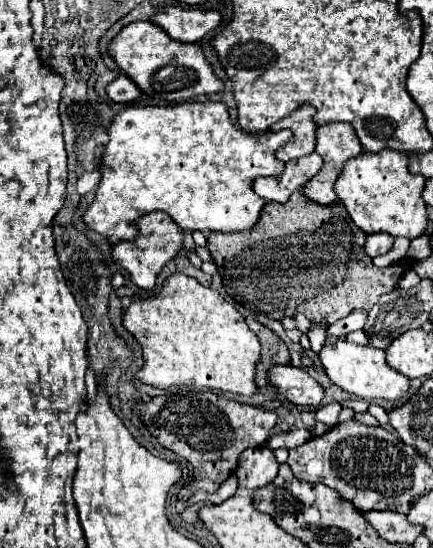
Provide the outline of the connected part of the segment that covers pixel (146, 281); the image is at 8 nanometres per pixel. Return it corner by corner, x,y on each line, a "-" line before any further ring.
150,212
138,220
138,240
120,242
114,246
112,256
114,260
130,272
132,282
142,290
154,290
156,288
156,276
162,272
162,268
178,256
178,252
184,246
184,230
166,214
166,212

